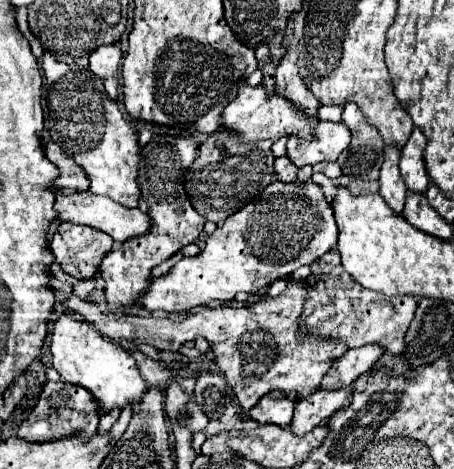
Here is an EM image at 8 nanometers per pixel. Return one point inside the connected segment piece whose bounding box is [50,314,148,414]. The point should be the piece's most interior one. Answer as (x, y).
(81, 356)

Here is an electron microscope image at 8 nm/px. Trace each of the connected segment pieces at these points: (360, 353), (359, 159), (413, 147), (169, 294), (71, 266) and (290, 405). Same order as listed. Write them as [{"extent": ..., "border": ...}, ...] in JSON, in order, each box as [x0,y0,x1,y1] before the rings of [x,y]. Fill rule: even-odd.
[{"extent":[322,344,382,388],"border":[[[366,344],[360,348],[350,348],[342,358],[338,358],[332,368],[322,378],[322,388],[342,388],[352,384],[360,374],[368,372],[376,360],[382,356],[380,344]]]},{"extent":[338,102,384,180],"border":[[[348,102],[344,106],[342,122],[352,130],[352,142],[348,150],[344,150],[338,158],[342,172],[362,180],[378,178],[384,160],[382,134],[378,132],[378,128],[368,124],[366,116],[362,114],[360,108],[354,106],[354,102]]]},{"extent":[400,126,428,192],"border":[[[414,126],[406,146],[402,148],[400,174],[406,186],[414,192],[426,192],[428,188],[428,174],[426,174],[426,164],[424,164],[426,144],[428,144],[426,136],[420,132],[420,128]]]},{"extent":[140,178,338,312],"border":[[[308,178],[306,182],[288,182],[288,184],[274,180],[262,190],[262,194],[250,206],[244,206],[234,216],[218,224],[216,232],[206,238],[206,246],[200,254],[196,254],[194,258],[182,258],[180,262],[174,264],[174,268],[168,274],[164,274],[162,278],[152,278],[148,284],[150,288],[146,288],[140,302],[150,312],[152,310],[184,312],[210,302],[228,302],[238,292],[258,294],[274,280],[290,276],[296,268],[312,264],[314,260],[330,252],[336,246],[336,240],[338,240],[338,228],[334,212],[324,198],[322,186],[318,186],[312,178]]]},{"extent":[52,226,112,278],"border":[[[84,226],[58,228],[52,238],[52,252],[62,270],[76,278],[96,276],[106,252],[112,250],[112,238],[106,232]]]},{"extent":[250,392,296,426],"border":[[[270,392],[260,398],[260,402],[250,408],[250,418],[254,418],[258,424],[278,424],[288,426],[292,422],[296,402],[282,392]]]}]

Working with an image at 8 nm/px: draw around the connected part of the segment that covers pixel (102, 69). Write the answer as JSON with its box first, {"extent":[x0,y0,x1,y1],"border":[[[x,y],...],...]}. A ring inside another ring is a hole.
{"extent":[90,46,120,98],"border":[[[100,46],[90,54],[90,70],[96,72],[96,76],[102,78],[106,94],[110,98],[118,96],[118,76],[120,76],[120,46]]]}

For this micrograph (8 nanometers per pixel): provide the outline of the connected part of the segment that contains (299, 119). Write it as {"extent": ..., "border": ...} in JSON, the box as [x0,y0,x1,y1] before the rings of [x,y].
{"extent":[222,80,318,142],"border":[[[242,80],[242,84],[238,84],[236,98],[222,112],[222,124],[228,130],[238,132],[238,136],[242,136],[242,140],[246,140],[246,142],[264,140],[264,138],[276,142],[284,134],[296,134],[304,140],[310,140],[316,132],[318,120],[308,118],[304,114],[304,110],[296,108],[288,98],[284,98],[280,94],[268,94],[264,84],[248,86],[246,80]]]}

